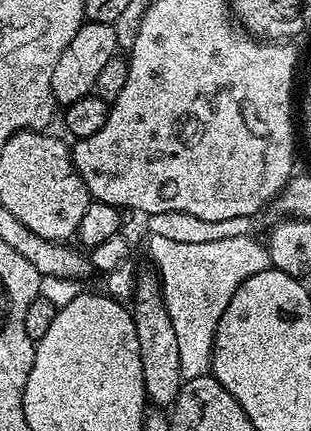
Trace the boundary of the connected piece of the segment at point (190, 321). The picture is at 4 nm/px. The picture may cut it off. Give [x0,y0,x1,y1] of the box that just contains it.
[150,234,271,380]

